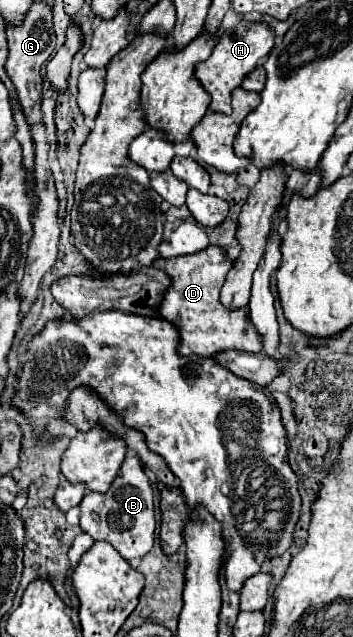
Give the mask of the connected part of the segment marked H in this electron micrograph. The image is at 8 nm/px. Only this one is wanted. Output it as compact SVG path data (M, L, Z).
M242 21L234 29L222 29L220 31L220 43L214 47L212 55L196 65L196 77L204 85L204 89L212 95L210 109L220 111L230 115L232 113L232 91L238 89L244 81L244 75L254 71L260 61L270 55L274 47L274 29L268 27L266 23L256 23L256 21Z

